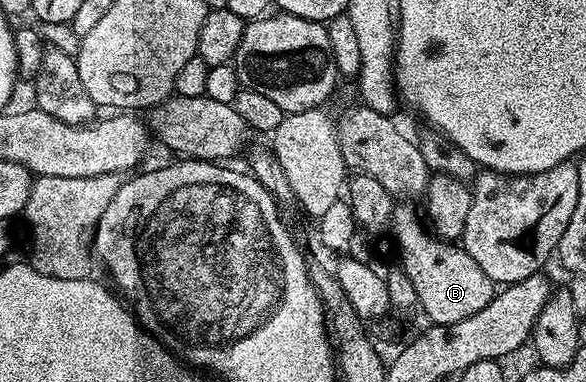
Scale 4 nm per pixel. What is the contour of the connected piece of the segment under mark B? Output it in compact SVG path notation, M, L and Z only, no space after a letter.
M413 204L394 205L391 235L401 253L400 269L411 280L417 297L416 305L421 306L422 312L429 317L428 321L434 326L450 326L459 324L459 320L467 320L467 316L475 316L479 308L487 308L495 293L495 284L487 272L483 272L483 268L479 268L479 264L475 264L460 245L430 232L418 207L416 210L409 205Z

